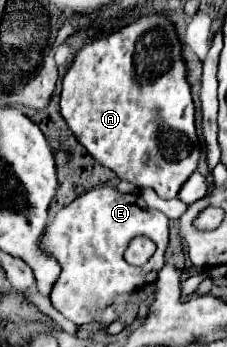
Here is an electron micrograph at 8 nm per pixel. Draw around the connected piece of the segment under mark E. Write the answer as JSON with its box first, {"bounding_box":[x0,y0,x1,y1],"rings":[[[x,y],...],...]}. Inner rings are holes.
{"bounding_box":[42,187,168,325],"rings":[[[94,187],[50,219],[42,245],[62,267],[50,291],[52,307],[76,325],[84,325],[92,321],[92,305],[104,309],[116,293],[138,291],[156,281],[168,245],[168,221],[164,213],[148,209],[136,193],[118,193],[114,187]],[[136,235],[146,235],[156,243],[156,253],[142,267],[132,267],[122,257],[128,241]]]}

